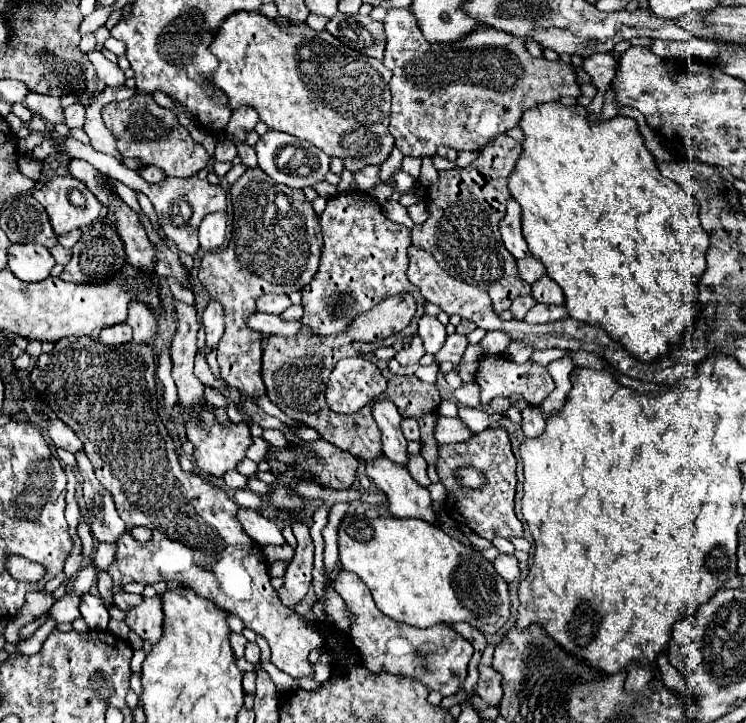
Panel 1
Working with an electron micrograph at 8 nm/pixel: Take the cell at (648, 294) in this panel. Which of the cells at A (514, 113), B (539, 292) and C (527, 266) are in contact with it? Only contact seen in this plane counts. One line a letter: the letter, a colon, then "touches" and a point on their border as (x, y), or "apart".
A: touches (533, 107)
B: touches (558, 285)
C: touches (540, 262)

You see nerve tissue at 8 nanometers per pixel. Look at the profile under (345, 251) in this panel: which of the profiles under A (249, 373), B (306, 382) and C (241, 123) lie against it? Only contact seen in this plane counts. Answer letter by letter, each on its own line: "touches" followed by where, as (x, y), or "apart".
A: touches (320, 254)
B: touches (328, 334)
C: apart

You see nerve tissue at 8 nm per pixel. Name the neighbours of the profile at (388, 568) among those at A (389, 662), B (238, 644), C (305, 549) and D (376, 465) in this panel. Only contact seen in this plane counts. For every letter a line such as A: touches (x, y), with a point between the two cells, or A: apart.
A: touches (382, 611)
B: apart
C: apart
D: touches (415, 518)

